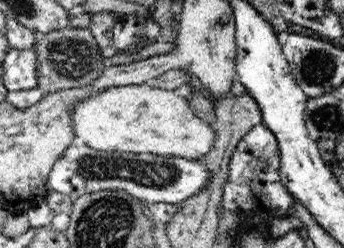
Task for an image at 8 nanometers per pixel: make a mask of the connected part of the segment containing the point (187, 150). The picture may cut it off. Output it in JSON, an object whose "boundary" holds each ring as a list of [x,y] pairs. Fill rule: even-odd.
{"boundary":[[[146,84],[107,88],[75,105],[74,134],[78,142],[99,151],[201,160],[211,151],[217,136],[213,124],[193,110],[185,93],[184,89],[150,88]]]}

